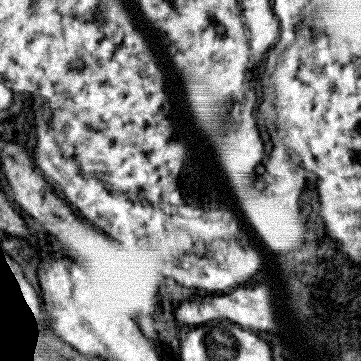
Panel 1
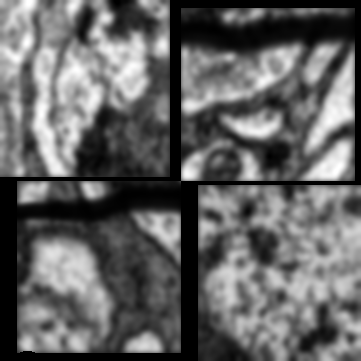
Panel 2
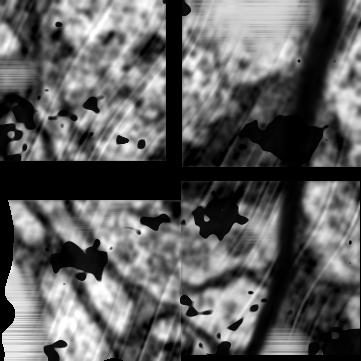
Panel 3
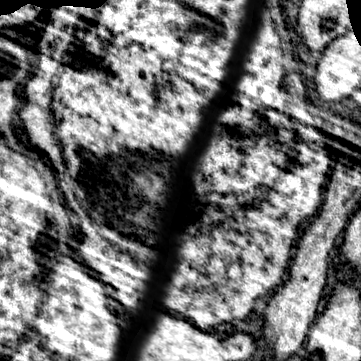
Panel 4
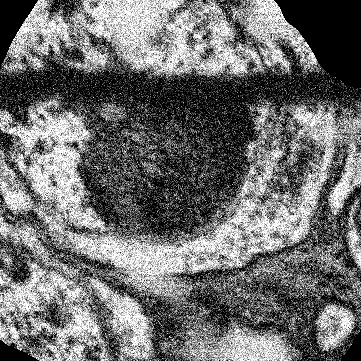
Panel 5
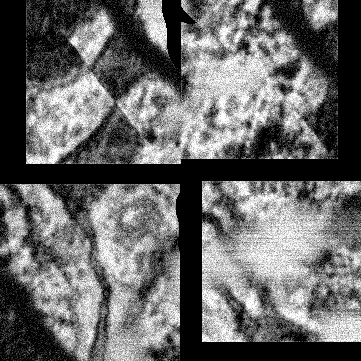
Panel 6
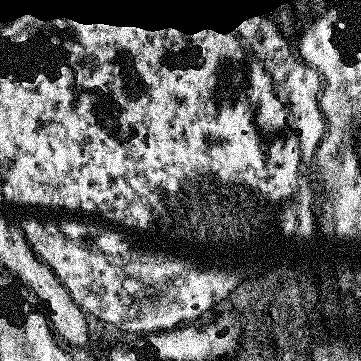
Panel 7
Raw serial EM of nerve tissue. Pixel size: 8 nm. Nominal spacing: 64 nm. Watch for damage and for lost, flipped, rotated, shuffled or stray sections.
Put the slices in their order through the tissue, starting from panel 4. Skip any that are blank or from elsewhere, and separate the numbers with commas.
4, 3, 1, 7, 5, 2, 6

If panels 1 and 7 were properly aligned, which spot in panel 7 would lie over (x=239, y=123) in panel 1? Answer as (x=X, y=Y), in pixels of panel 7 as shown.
(x=293, y=227)

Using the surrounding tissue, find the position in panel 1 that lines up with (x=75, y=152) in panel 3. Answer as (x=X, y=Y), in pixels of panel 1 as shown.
(x=95, y=190)

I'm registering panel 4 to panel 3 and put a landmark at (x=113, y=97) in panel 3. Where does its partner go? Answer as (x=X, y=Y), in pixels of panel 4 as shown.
(x=253, y=139)

